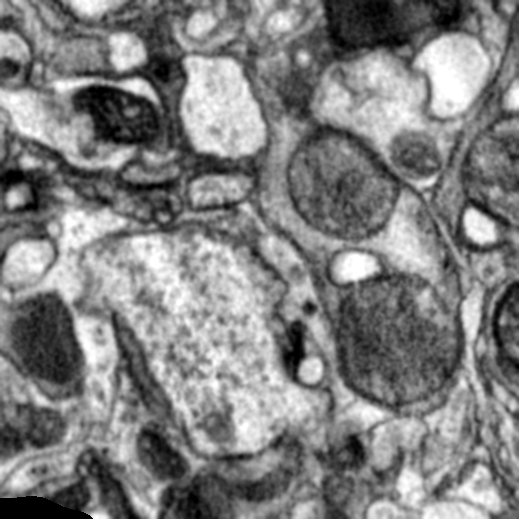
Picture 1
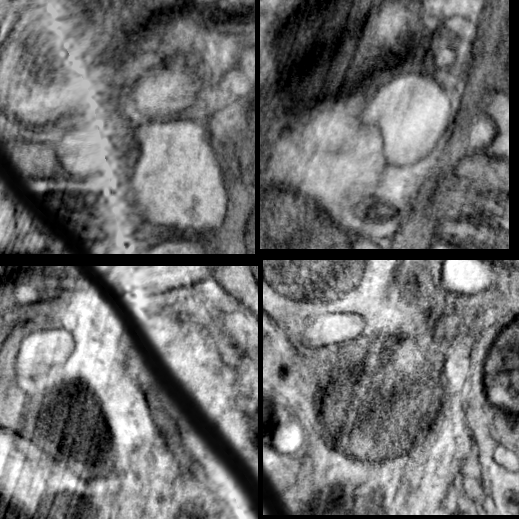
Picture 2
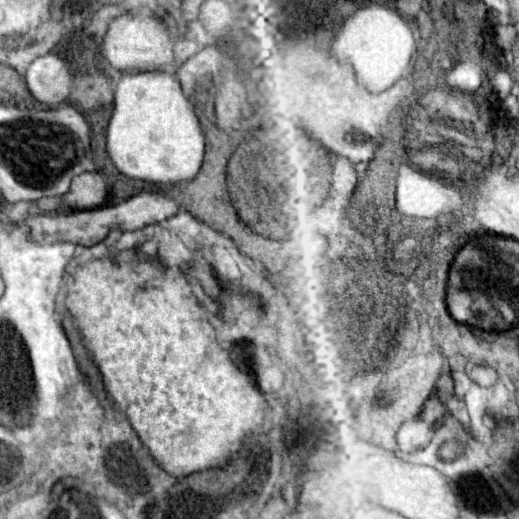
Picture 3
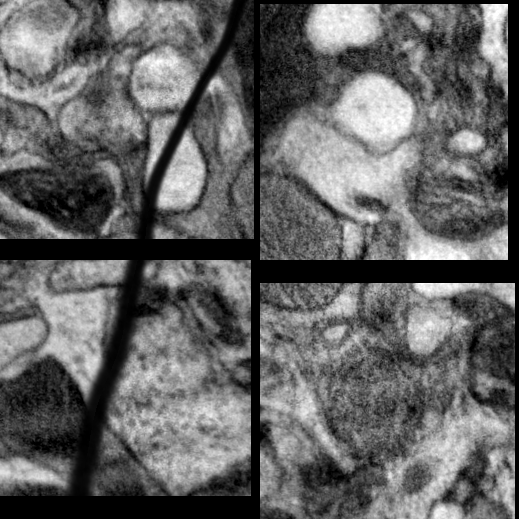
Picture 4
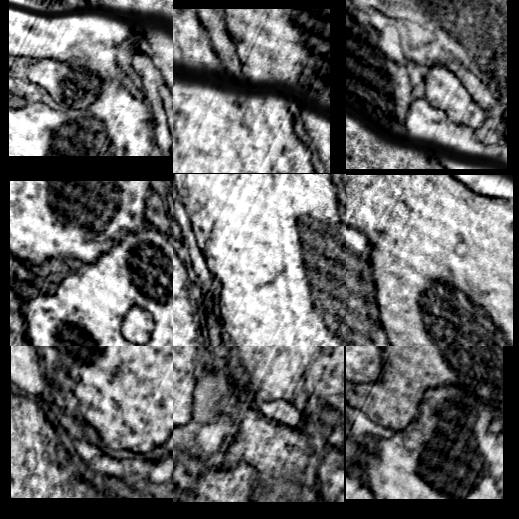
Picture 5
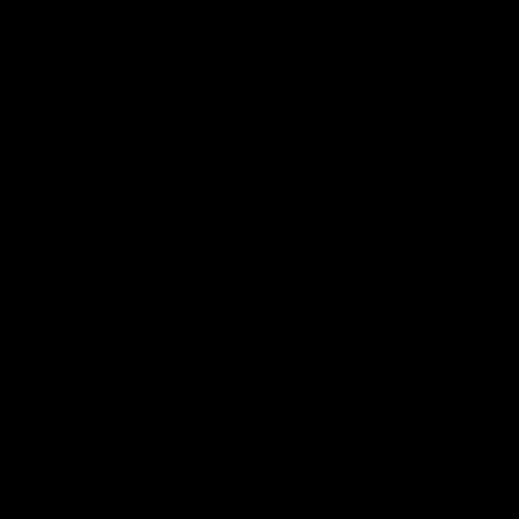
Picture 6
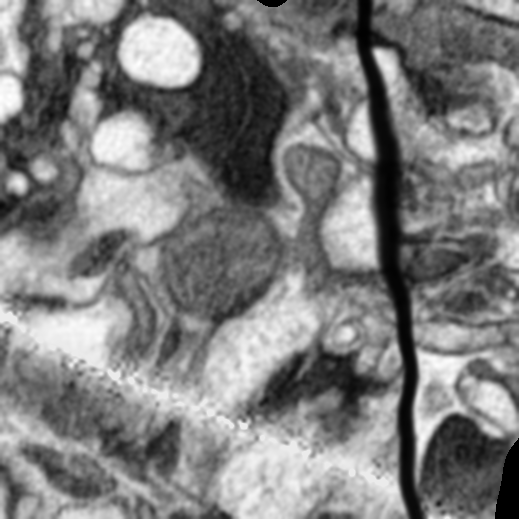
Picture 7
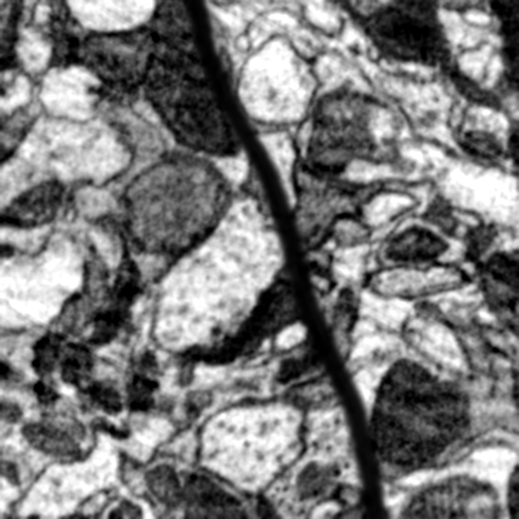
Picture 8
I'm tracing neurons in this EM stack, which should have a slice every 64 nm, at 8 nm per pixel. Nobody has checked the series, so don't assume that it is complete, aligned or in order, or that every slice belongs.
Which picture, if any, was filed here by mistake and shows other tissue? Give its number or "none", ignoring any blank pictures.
5

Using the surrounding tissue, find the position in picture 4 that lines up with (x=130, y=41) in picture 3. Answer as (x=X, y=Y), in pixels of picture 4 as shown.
(x=156, y=80)

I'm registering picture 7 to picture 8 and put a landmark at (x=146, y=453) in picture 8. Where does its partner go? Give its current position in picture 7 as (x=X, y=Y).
(x=164, y=496)

